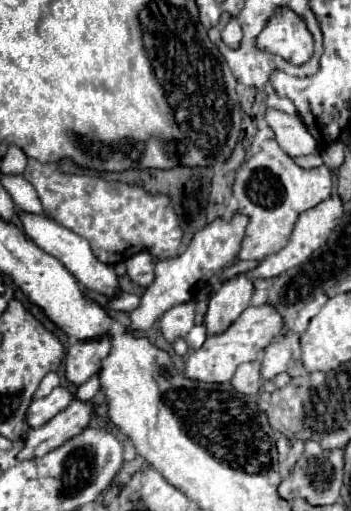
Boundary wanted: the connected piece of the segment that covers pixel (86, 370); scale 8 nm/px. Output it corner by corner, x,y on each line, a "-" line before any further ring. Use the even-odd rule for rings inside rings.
109,339
71,345
67,351
67,357
65,357
67,381
77,387
77,385
83,385
85,381
89,381
93,375
97,375
99,363
109,353
109,349
111,349

